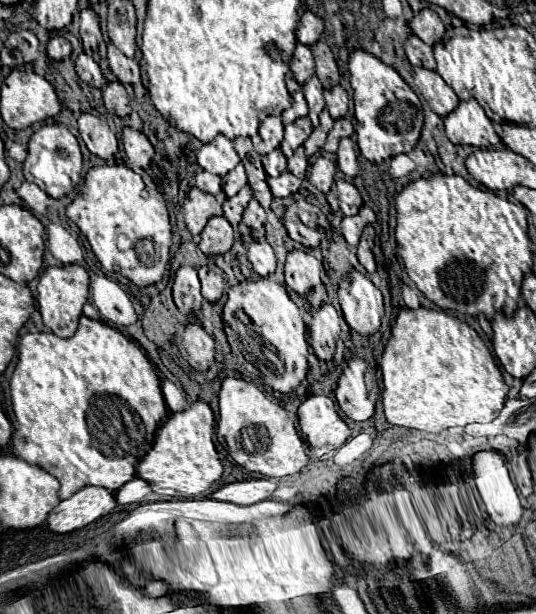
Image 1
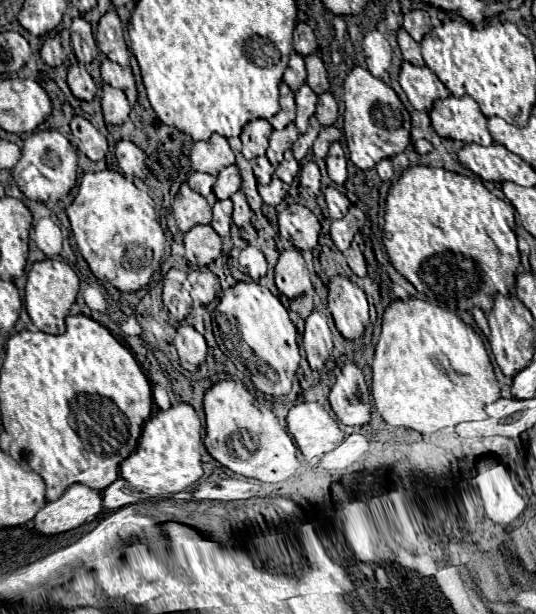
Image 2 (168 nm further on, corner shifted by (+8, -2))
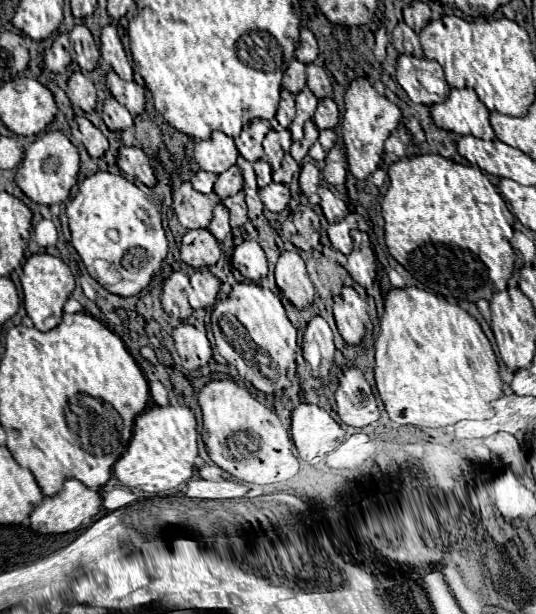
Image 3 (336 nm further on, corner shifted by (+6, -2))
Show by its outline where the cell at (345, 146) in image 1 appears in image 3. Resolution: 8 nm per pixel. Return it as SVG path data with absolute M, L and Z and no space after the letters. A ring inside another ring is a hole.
M337 148L329 150L329 154L325 158L325 166L323 166L323 176L333 186L343 186L345 184L345 176L347 176L345 158Z

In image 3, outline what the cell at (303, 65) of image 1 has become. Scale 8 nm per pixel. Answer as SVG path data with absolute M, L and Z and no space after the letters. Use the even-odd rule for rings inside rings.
M291 60L289 68L285 70L283 76L283 88L289 90L291 94L299 94L305 88L305 66L299 60Z

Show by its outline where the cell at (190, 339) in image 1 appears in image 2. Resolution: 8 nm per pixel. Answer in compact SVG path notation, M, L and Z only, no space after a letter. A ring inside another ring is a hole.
M181 324L177 328L175 348L177 348L177 354L179 354L179 364L189 372L197 370L207 358L205 338L189 324Z

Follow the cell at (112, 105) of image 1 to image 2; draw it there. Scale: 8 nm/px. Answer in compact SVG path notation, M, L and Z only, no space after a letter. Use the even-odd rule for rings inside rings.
M109 84L101 88L101 106L103 106L103 118L107 124L123 124L131 112L131 104L125 92Z

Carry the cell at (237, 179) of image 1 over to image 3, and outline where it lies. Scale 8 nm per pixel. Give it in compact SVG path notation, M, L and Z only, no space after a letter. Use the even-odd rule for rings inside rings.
M231 166L227 172L219 174L219 178L215 182L215 192L221 200L237 194L241 188L243 188L243 176L241 176L241 170L237 166Z

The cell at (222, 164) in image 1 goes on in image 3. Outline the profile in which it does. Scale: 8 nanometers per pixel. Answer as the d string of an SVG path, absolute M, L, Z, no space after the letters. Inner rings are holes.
M213 132L209 140L195 144L195 162L213 174L221 174L231 168L237 160L239 152L235 148L233 138L223 132Z

